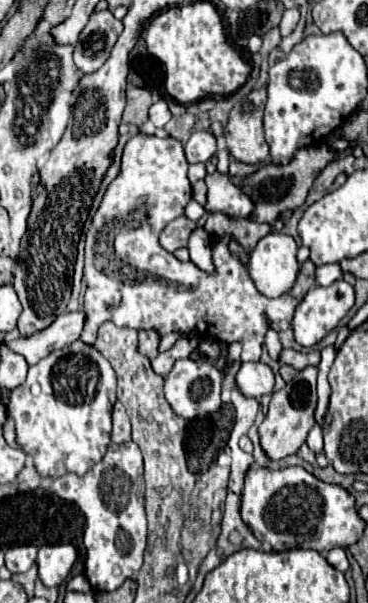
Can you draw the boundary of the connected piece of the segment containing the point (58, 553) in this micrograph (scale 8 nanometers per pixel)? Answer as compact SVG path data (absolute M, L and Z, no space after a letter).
M42 546L38 550L38 576L44 586L60 586L76 562L74 546Z

